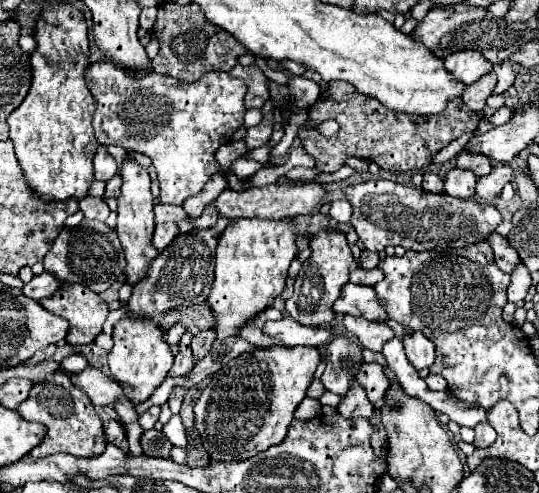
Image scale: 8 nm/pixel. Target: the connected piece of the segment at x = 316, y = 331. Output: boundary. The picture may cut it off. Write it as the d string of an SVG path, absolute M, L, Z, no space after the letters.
M281 318L277 322L267 320L263 326L263 334L279 340L283 346L323 346L331 340L329 330L321 328L307 328L299 322L287 318Z

